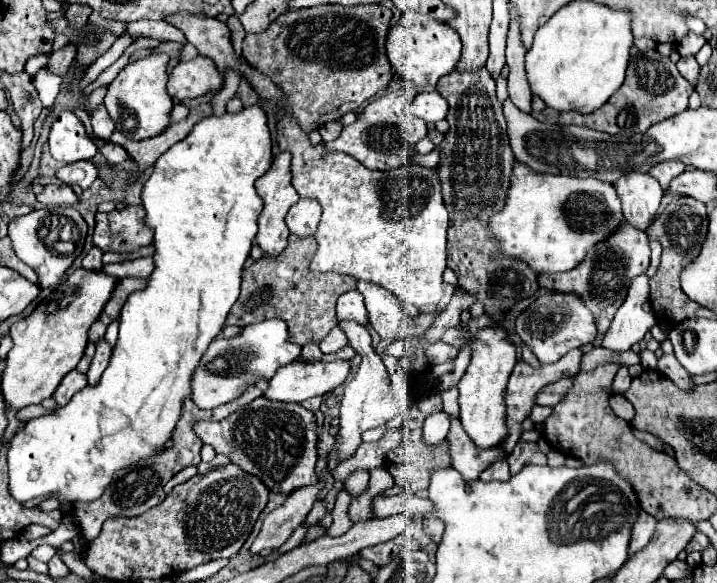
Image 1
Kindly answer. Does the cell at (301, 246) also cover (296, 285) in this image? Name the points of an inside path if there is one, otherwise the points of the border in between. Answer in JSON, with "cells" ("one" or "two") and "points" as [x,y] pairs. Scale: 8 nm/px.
{"cells":"one","points":[[300,272]]}

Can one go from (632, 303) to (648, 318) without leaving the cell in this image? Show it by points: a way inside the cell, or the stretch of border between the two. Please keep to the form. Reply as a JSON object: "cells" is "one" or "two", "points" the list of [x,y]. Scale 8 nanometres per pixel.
{"cells":"one","points":[[633,315]]}

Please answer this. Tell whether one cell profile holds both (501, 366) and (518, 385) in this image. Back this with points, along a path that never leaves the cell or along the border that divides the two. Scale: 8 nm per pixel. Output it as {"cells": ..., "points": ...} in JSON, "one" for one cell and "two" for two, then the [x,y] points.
{"cells":"two","points":[[500,447],[504,439],[509,435],[505,394],[517,359]]}

